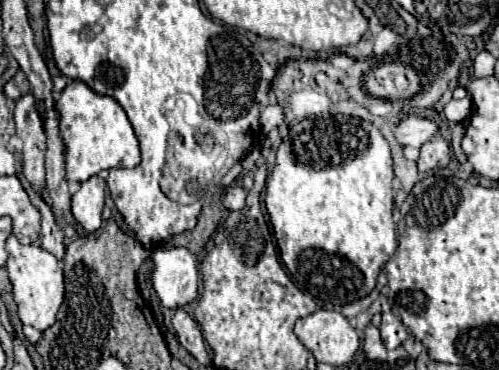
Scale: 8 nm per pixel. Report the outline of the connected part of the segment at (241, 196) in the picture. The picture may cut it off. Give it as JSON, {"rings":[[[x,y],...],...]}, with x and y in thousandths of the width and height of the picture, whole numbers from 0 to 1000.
{"rings":[[[479,500],[459,505],[447,527],[447,559],[455,570],[483,570],[491,559],[491,527],[495,527],[495,516],[487,505],[479,505]]]}

